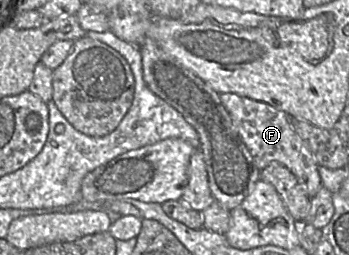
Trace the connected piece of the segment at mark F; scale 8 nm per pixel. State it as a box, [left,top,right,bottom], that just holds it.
[219,93,323,196]

